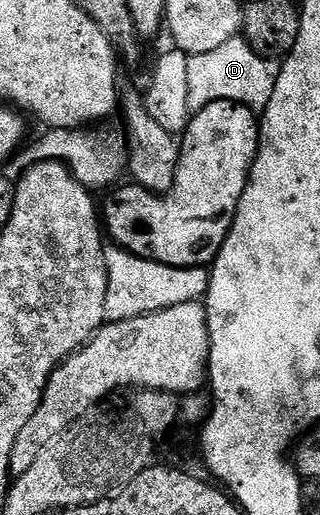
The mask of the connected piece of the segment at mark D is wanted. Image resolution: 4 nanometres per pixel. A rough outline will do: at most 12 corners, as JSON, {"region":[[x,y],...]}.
{"region":[[242,36],[188,60],[189,108],[261,112],[280,63]]}

